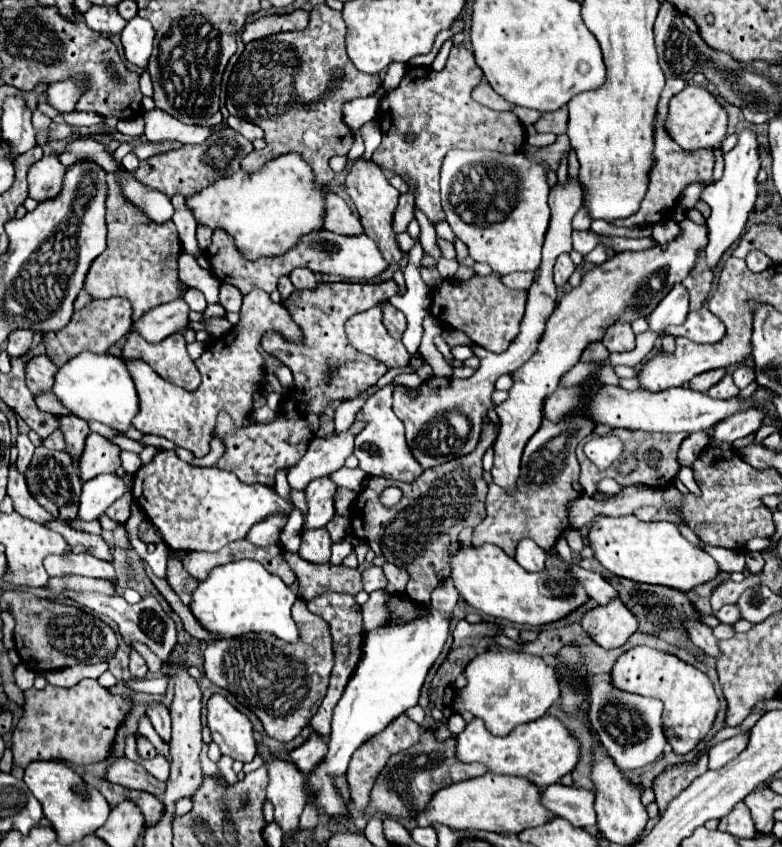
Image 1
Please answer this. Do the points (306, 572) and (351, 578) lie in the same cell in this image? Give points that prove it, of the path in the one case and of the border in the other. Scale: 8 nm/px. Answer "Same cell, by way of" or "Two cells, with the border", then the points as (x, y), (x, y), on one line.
Same cell, by way of (329, 573)

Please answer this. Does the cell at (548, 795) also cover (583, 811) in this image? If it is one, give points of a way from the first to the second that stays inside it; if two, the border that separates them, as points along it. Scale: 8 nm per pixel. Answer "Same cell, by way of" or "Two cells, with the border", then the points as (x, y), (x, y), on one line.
Same cell, by way of (584, 805)

